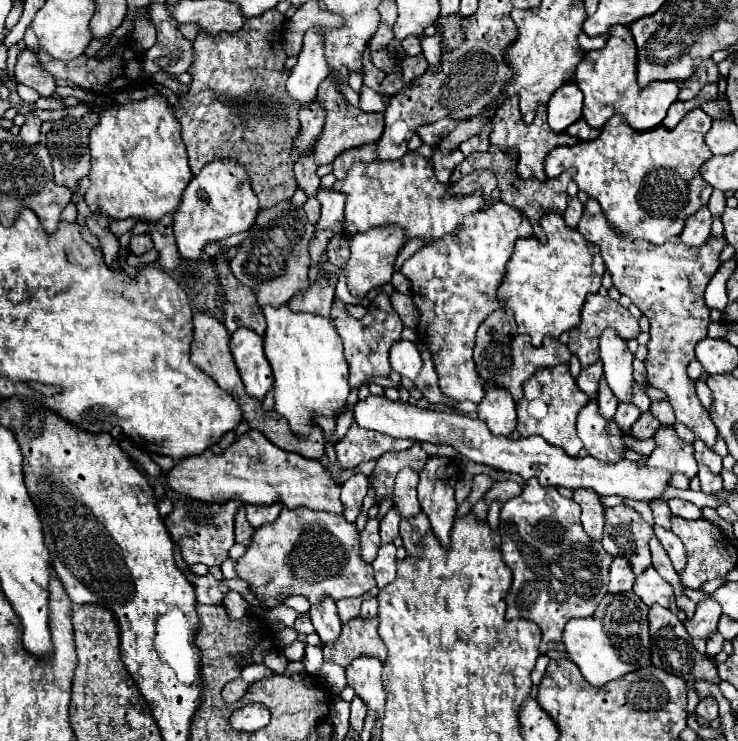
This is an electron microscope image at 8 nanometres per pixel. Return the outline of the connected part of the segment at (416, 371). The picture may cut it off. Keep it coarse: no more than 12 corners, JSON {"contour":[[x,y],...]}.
{"contour":[[412,341],[392,345],[392,369],[416,381],[422,357]]}

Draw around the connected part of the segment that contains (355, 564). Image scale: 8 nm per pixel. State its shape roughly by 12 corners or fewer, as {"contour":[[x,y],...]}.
{"contour":[[282,509],[238,579],[264,607],[376,587],[354,523]]}

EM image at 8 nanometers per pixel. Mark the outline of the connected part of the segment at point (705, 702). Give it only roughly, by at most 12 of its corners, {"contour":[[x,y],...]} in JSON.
{"contour":[[714,697],[698,701],[696,715],[706,721],[718,717],[718,703]]}

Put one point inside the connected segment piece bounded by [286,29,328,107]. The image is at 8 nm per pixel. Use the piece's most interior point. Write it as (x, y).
(310, 71)

